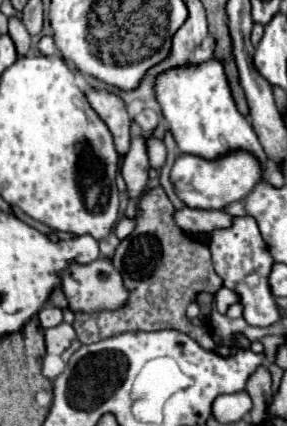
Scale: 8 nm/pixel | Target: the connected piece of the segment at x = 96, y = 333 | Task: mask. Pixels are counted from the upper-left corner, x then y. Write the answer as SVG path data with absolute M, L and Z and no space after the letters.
M161 186L151 188L141 196L135 216L135 230L131 236L121 240L119 248L113 254L113 266L125 280L129 302L111 312L77 312L73 328L81 344L93 344L121 332L173 328L189 334L203 348L215 350L211 334L203 328L193 326L185 316L185 308L195 300L199 292L215 294L223 286L223 280L213 270L209 248L201 242L191 240L173 222L173 210L175 208L171 200Z

